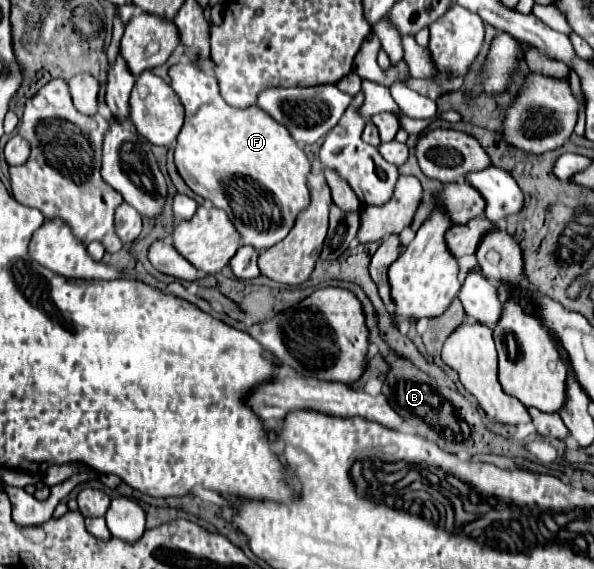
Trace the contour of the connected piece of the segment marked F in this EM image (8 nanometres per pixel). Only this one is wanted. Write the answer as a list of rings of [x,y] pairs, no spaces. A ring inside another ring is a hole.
[[[179,62],[169,70],[169,76],[171,76],[171,88],[177,92],[177,96],[185,106],[185,124],[175,144],[175,164],[185,184],[195,194],[209,200],[215,208],[227,212],[235,230],[241,234],[243,244],[249,244],[257,252],[263,252],[273,244],[281,242],[293,228],[299,212],[305,210],[311,202],[307,188],[311,162],[307,154],[297,146],[289,130],[279,122],[273,122],[273,118],[269,118],[269,114],[265,114],[261,108],[229,106],[219,94],[215,76],[205,74],[191,62]]]

